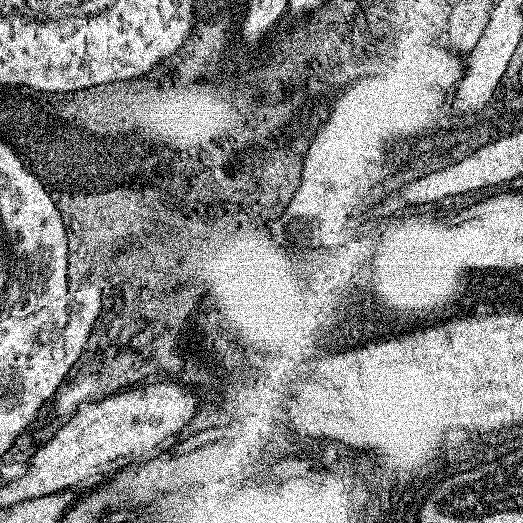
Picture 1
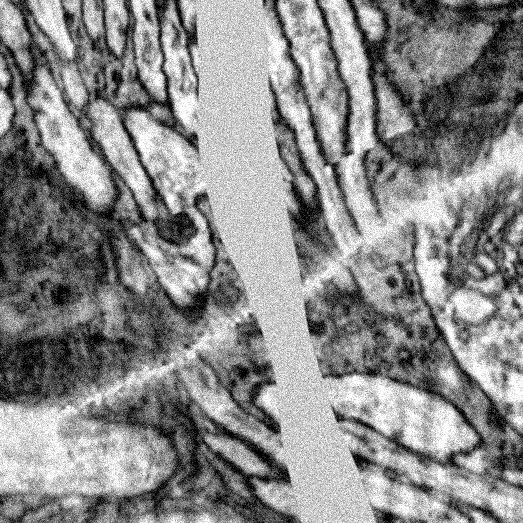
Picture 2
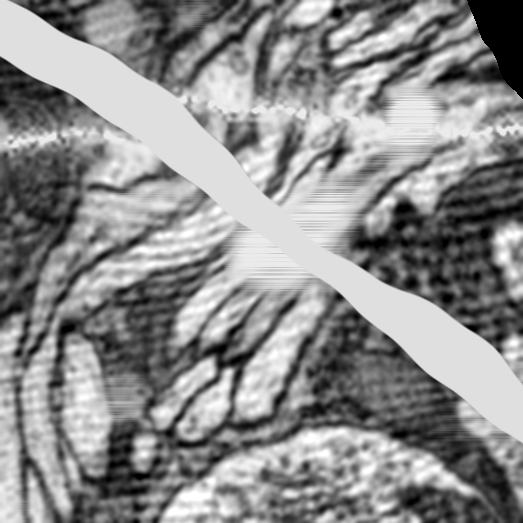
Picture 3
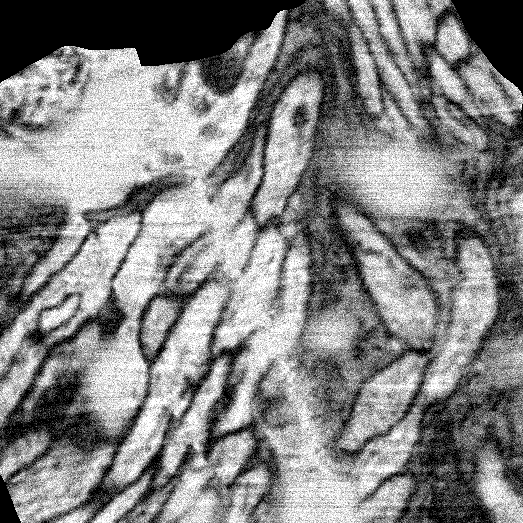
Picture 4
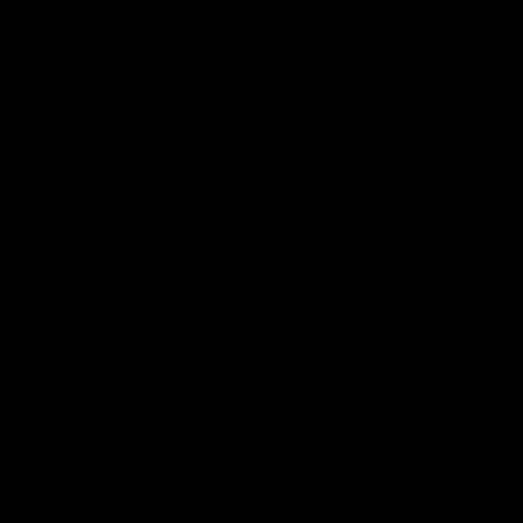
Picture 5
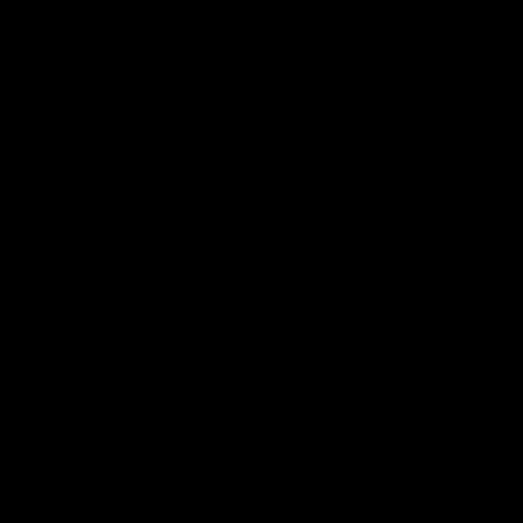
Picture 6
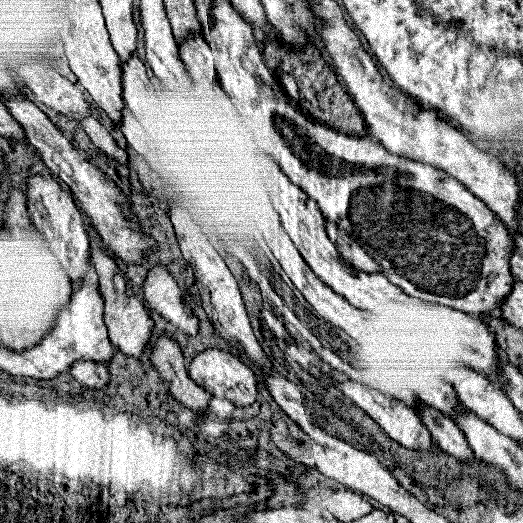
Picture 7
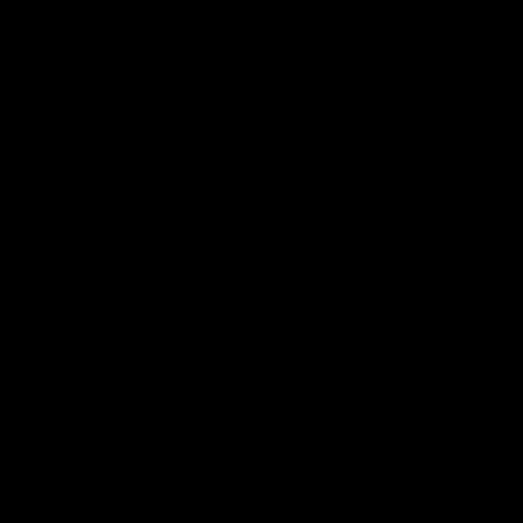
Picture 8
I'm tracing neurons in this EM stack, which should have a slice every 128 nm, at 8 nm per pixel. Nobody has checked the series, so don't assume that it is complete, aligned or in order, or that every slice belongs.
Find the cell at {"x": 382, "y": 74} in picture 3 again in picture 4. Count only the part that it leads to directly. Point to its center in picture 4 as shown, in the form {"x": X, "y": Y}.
{"x": 227, "y": 459}

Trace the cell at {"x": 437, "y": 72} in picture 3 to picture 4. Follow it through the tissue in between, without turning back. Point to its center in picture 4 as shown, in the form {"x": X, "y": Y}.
{"x": 143, "y": 443}

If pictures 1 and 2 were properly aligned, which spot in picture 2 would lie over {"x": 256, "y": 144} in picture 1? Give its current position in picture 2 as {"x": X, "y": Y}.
{"x": 293, "y": 101}

